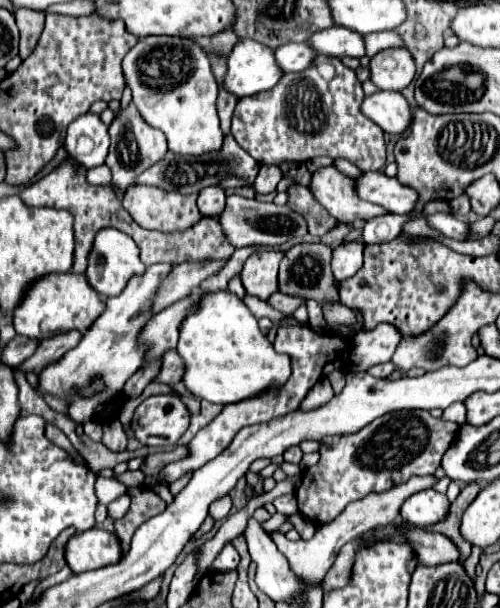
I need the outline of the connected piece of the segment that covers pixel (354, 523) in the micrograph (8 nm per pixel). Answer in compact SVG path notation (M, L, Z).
M414 475L414 477L410 477L406 483L394 485L390 491L370 493L370 495L366 495L364 499L358 499L358 501L350 503L334 521L330 521L330 523L318 527L316 533L314 533L314 537L308 539L308 541L304 541L304 539L290 541L290 539L286 539L282 533L278 533L278 531L272 533L272 539L274 539L276 547L278 547L278 551L288 559L290 569L296 573L298 581L300 581L300 583L306 583L308 587L318 585L318 583L322 583L326 571L332 567L332 563L334 563L334 559L336 559L336 555L338 555L338 551L340 551L342 545L346 545L346 543L348 543L350 539L354 539L354 537L360 537L362 533L366 533L366 531L372 529L372 527L390 525L392 521L398 519L400 507L402 507L402 503L404 503L408 497L412 497L416 491L432 489L436 483L438 483L438 479L436 479L434 475Z

